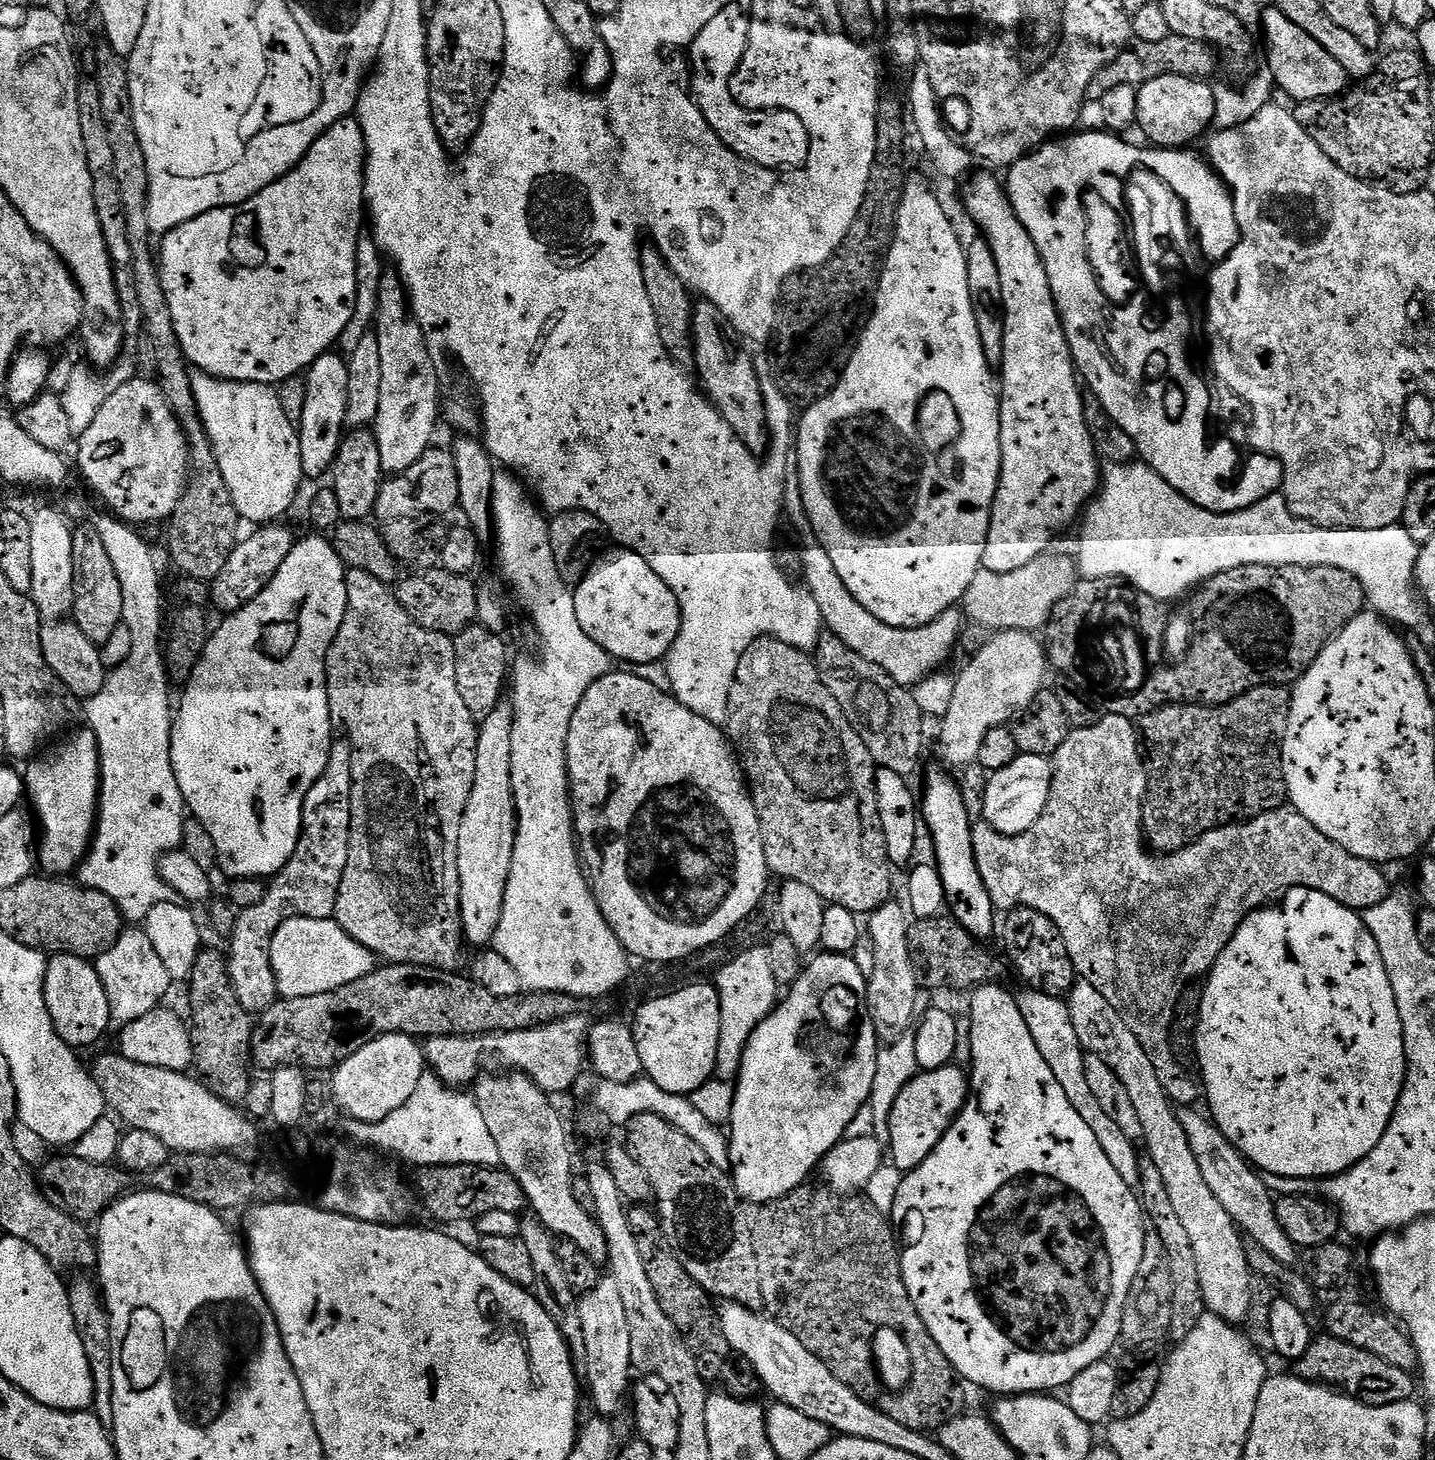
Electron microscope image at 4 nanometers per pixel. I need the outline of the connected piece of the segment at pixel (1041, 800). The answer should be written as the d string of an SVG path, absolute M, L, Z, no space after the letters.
M1017 755L1010 766L993 771L984 788L984 816L983 819L999 832L1005 832L1008 836L1017 836L1034 826L1040 815L1046 810L1050 790L1052 789L1051 779L1045 774L1053 771L1054 764L1047 756Z

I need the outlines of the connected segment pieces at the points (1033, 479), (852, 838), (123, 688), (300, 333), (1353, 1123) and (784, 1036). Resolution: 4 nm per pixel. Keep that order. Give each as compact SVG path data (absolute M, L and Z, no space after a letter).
M980 172L965 186L964 204L968 207L969 218L980 227L981 234L988 239L985 240L986 247L993 251L1002 288L1001 306L1003 308L1002 327L1004 329L1004 343L1002 346L1001 362L998 367L998 391L1000 394L1000 479L996 482L996 497L992 503L992 517L990 518L990 530L986 538L986 550L984 551L982 568L985 572L1009 572L1010 570L1022 570L1022 566L1026 566L1026 562L1034 562L1034 558L1045 555L1049 551L1048 543L1067 524L1077 523L1078 517L1085 511L1101 487L1102 464L1098 459L1096 448L1092 444L1090 430L1087 429L1086 418L1083 417L1082 384L1078 379L1076 365L1072 362L1072 352L1068 349L1068 339L1060 321L1060 312L1057 310L1056 303L1054 302L1054 294L1052 293L1044 259L1040 256L1038 246L1034 246L1034 238L1030 238L1026 226L1022 226L1018 214L1014 214L1014 206L1008 197L1007 187L1002 183L1001 177L999 180L998 177L991 176L988 172Z
M763 636L754 641L746 650L746 654L742 654L738 662L736 677L730 686L726 735L739 759L736 770L740 775L740 787L746 788L743 790L744 796L748 796L748 804L752 804L752 816L756 816L756 832L760 832L760 850L764 852L764 860L768 863L769 873L773 877L781 876L780 880L784 882L793 880L810 886L828 904L837 904L857 914L863 914L863 912L871 914L889 903L893 899L892 871L894 868L888 859L886 834L882 830L882 820L879 818L878 798L876 797L878 765L872 759L870 750L866 750L866 742L862 742L862 738L846 718L842 706L838 706L834 694L826 690L820 671L816 669L815 659L809 653L799 652L794 646L773 636Z
M144 612L150 628L134 626L136 654L127 656L115 665L104 679L104 689L86 702L88 708L87 727L95 734L100 747L100 802L98 819L90 847L78 868L78 880L85 888L93 888L106 894L118 906L125 921L142 922L162 902L177 899L176 891L164 884L160 877L159 862L168 852L175 852L184 842L186 805L178 778L174 778L174 766L170 758L172 745L173 709L170 710L170 681L167 664L160 664L164 654L152 654L156 646L146 644L146 632L152 632L152 616Z
M345 118L336 121L334 126L330 126L321 136L315 140L310 146L310 150L304 153L301 160L296 162L294 168L289 168L288 173L278 177L273 184L264 185L264 189L254 194L254 198L242 200L235 208L209 208L206 214L194 216L190 222L185 224L177 224L175 228L163 233L164 240L158 244L158 267L160 269L160 277L162 278L162 290L166 290L166 302L170 314L174 318L174 330L178 334L178 342L184 351L184 358L188 361L193 369L205 372L207 376L215 376L218 380L233 380L234 382L242 382L243 384L267 384L269 386L279 386L283 380L289 380L292 376L299 376L305 370L312 367L319 356L331 353L337 347L340 336L349 325L351 316L355 312L356 302L356 278L355 278L355 259L358 257L358 250L362 247L360 240L360 223L366 220L366 205L364 202L364 165L368 159L368 147L366 146L366 138L362 134L362 126L360 121L355 118Z
M1292 888L1289 892L1283 893L1283 900L1284 905L1281 908L1265 906L1258 912L1250 913L1234 934L1234 938L1226 946L1226 950L1222 950L1222 954L1216 959L1216 964L1211 972L1208 973L1206 977L1208 985L1205 986L1204 997L1200 1000L1200 1021L1196 1024L1196 1060L1200 1063L1201 1074L1204 1075L1202 1092L1206 1097L1206 1102L1208 1098L1209 1110L1207 1109L1207 1111L1220 1133L1240 1151L1240 1155L1249 1164L1259 1169L1261 1173L1269 1172L1275 1176L1289 1176L1292 1180L1316 1180L1317 1178L1336 1176L1339 1172L1353 1168L1358 1162L1362 1162L1362 1158L1366 1158L1370 1154L1370 1150L1374 1150L1374 1146L1378 1146L1378 1142L1382 1142L1382 1134L1386 1134L1388 1123L1392 1120L1392 1115L1396 1113L1396 1104L1400 1101L1404 1080L1408 1077L1408 1059L1404 1045L1402 1018L1398 1014L1398 1002L1392 999L1392 987L1390 986L1390 978L1386 974L1386 966L1381 961L1382 954L1377 952L1374 938L1368 935L1368 929L1364 927L1363 915L1357 909L1342 906L1342 902L1309 888Z
M828 954L823 958L825 960L820 964L820 973L816 973L814 969L808 967L801 971L798 979L787 989L788 997L784 996L761 1024L753 1030L753 1034L745 1046L744 1056L741 1058L739 1077L734 1084L735 1096L732 1116L728 1124L728 1128L730 1128L730 1130L728 1129L728 1137L731 1146L731 1169L737 1195L756 1204L755 1206L763 1206L771 1201L777 1201L778 1198L785 1197L786 1194L801 1187L807 1181L805 1179L809 1176L810 1170L815 1165L817 1167L828 1152L843 1140L845 1130L854 1120L854 1116L858 1114L859 1108L869 1103L872 1098L878 1039L867 1004L867 979L862 974L862 970L858 970L851 955Z

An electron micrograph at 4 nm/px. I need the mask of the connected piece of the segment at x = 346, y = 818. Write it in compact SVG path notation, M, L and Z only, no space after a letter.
M338 738L333 741L322 778L310 788L303 803L299 846L295 848L290 862L269 881L262 902L258 906L241 909L238 926L230 938L232 944L226 960L228 972L236 997L250 1014L264 1012L279 995L270 962L272 937L278 927L292 918L326 920L335 915L338 890L349 861L352 788L352 744L346 738Z

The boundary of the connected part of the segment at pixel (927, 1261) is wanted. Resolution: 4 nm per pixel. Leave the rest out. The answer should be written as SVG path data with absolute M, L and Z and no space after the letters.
M986 982L973 989L970 1000L970 1022L968 1024L968 1044L972 1047L972 1068L970 1067L970 1087L968 1090L968 1100L964 1104L964 1109L958 1113L955 1122L950 1126L950 1130L946 1130L946 1134L942 1138L942 1142L938 1142L938 1146L930 1154L930 1158L926 1158L926 1162L922 1162L922 1166L915 1168L913 1172L907 1173L903 1177L901 1186L898 1187L898 1194L894 1202L890 1220L898 1229L899 1235L902 1237L902 1251L900 1253L902 1278L905 1280L906 1288L910 1292L910 1298L913 1299L914 1306L917 1307L918 1314L921 1315L922 1322L925 1323L926 1329L934 1338L934 1342L942 1348L942 1353L953 1364L953 1368L959 1376L960 1380L967 1382L969 1385L977 1384L980 1388L985 1388L988 1392L1000 1392L1001 1397L1005 1396L1023 1396L1025 1394L1048 1394L1052 1388L1067 1389L1068 1383L1075 1378L1088 1365L1095 1364L1101 1359L1105 1359L1108 1352L1119 1343L1121 1332L1121 1320L1125 1314L1125 1307L1128 1304L1130 1290L1134 1284L1134 1278L1137 1277L1138 1269L1142 1264L1142 1255L1145 1250L1145 1242L1148 1239L1146 1228L1146 1214L1135 1189L1126 1185L1118 1175L1118 1170L1110 1163L1110 1158L1106 1158L1106 1152L1098 1143L1098 1138L1094 1135L1094 1130L1086 1124L1080 1124L1081 1115L1074 1110L1074 1106L1070 1104L1066 1093L1062 1090L1058 1079L1055 1077L1054 1070L1050 1070L1050 1066L1046 1064L1046 1059L1042 1058L1042 1053L1034 1044L1031 1038L1030 1029L1026 1024L1022 1011L1019 1010L1016 996L1011 994L1004 988L998 986L996 982Z

